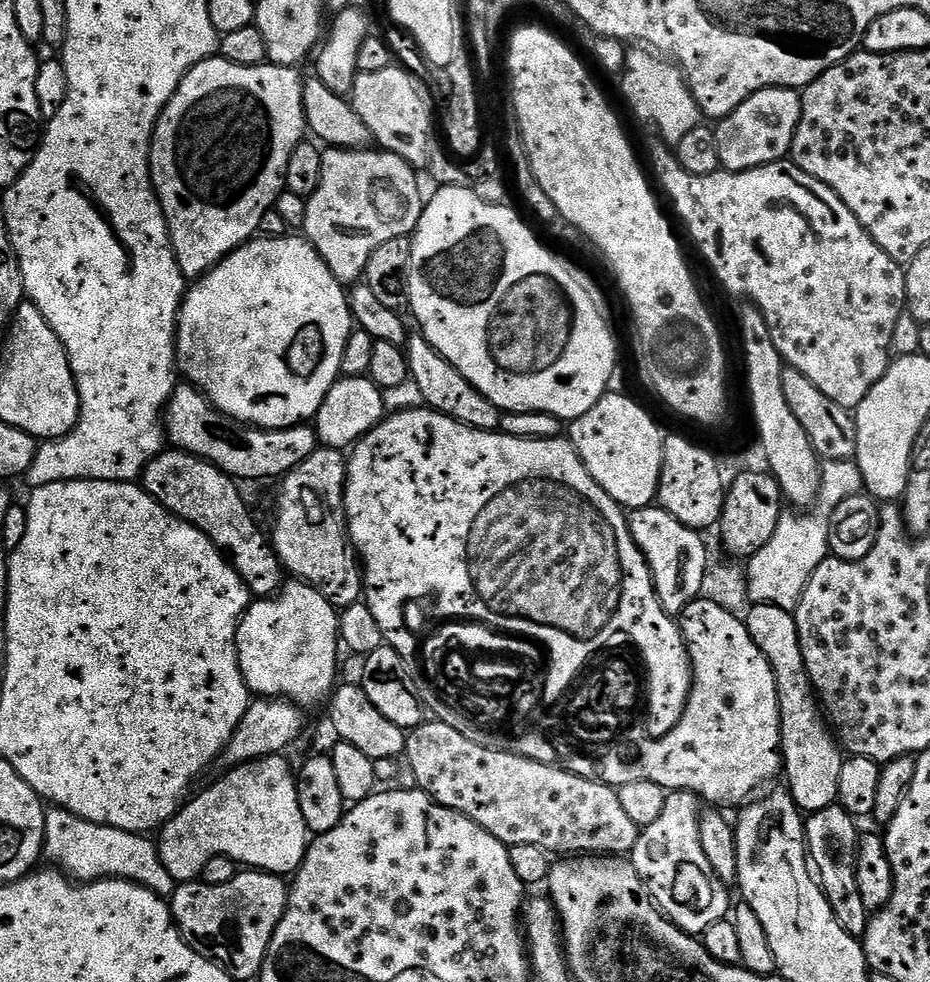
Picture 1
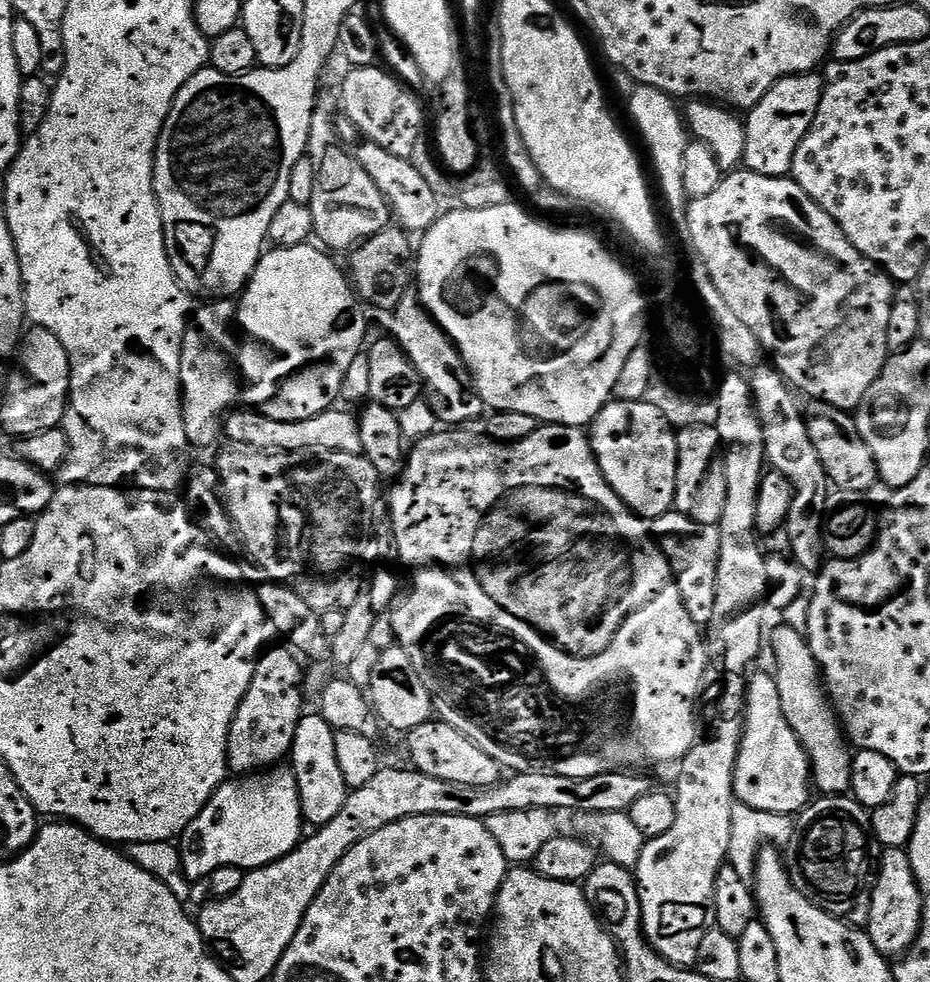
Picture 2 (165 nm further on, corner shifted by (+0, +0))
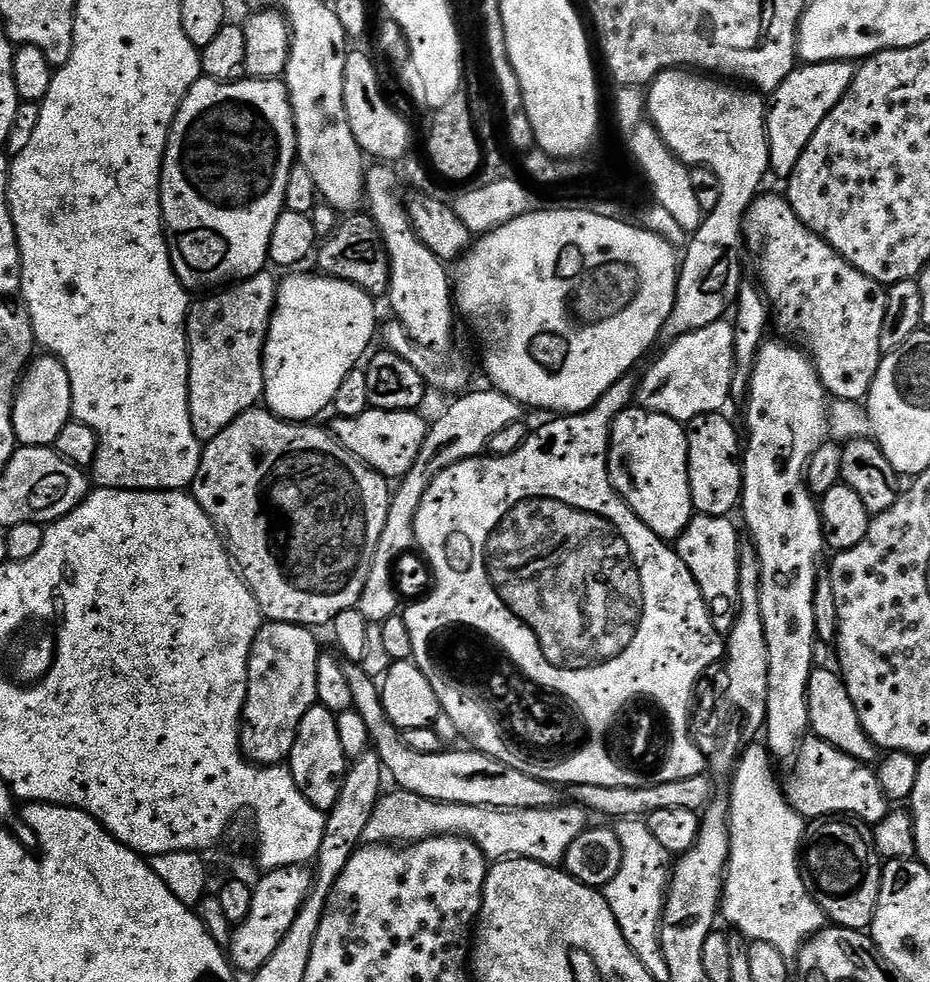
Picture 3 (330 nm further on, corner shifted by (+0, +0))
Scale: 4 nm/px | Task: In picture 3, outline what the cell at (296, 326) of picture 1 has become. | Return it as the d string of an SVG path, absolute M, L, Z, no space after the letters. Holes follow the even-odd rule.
M304 270L285 275L288 277L279 281L276 290L276 309L272 312L268 337L264 343L262 400L268 411L282 420L312 422L317 419L315 416L329 411L332 408L334 394L338 394L338 386L342 386L342 378L346 378L346 374L350 374L350 370L358 367L369 355L368 347L371 346L372 339L375 336L377 339L378 336L377 301L373 297L362 291L357 284L336 280L323 274L315 275L307 276Z

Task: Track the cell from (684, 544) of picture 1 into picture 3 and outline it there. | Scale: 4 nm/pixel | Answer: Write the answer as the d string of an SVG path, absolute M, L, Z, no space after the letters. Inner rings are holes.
M693 515L686 530L674 542L676 552L686 562L686 570L694 574L694 582L702 590L708 613L720 626L731 626L740 610L738 558L742 532L738 524L736 529L734 521L727 516Z

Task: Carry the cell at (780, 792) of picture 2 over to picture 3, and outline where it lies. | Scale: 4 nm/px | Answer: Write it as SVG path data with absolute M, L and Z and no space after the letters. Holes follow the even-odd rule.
M809 735L800 741L800 748L795 752L792 766L788 786L786 782L786 797L797 814L809 821L816 822L821 818L855 818L869 826L875 826L890 811L890 801L882 790L875 771L861 760L850 758L850 754L842 754L842 750L830 746L830 742L820 740L817 736Z

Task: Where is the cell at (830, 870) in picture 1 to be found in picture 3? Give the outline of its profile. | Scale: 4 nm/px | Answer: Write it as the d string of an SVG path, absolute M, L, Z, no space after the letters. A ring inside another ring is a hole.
M824 818L807 829L799 857L805 886L833 925L868 930L878 906L882 861L869 825L852 818Z

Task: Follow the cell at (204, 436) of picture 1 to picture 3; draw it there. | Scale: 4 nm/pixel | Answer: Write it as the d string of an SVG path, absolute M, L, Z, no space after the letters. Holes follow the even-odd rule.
M368 407L365 412L358 414L354 418L336 418L330 424L330 431L340 445L348 451L354 458L361 460L367 468L372 468L380 476L389 482L399 481L414 466L418 454L422 450L422 442L426 442L429 421L420 417L419 411L415 412L391 412L381 408Z

